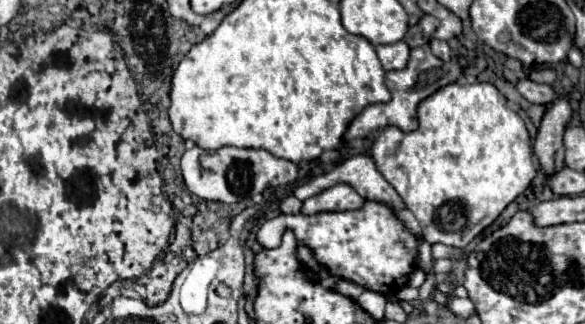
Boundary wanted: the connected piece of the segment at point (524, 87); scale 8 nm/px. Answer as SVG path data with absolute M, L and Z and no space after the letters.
M528 78L520 80L516 84L516 90L532 104L548 104L550 100L554 100L554 92L548 84L538 84L538 82L532 82Z

